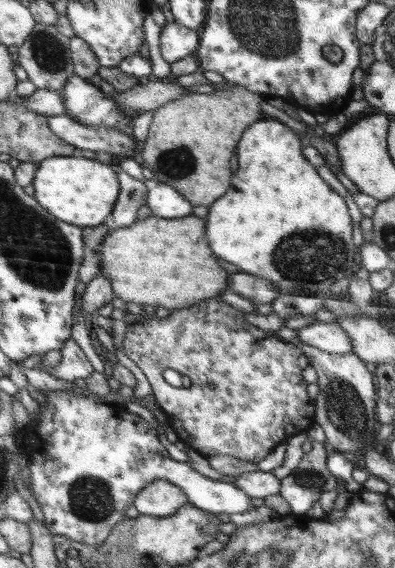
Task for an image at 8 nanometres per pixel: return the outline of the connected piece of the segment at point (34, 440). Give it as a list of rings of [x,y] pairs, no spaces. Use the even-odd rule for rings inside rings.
[[[47,391],[44,397],[46,405],[40,405],[39,417],[29,415],[30,421],[22,430],[24,437],[21,450],[30,463],[29,488],[44,514],[44,526],[52,534],[62,534],[71,540],[100,548],[112,529],[126,518],[126,510],[133,506],[141,490],[157,479],[169,480],[180,486],[188,495],[189,503],[218,516],[221,512],[231,515],[256,508],[251,497],[235,484],[220,479],[209,480],[206,476],[199,476],[199,472],[194,469],[191,470],[188,464],[169,458],[165,446],[155,434],[155,428],[147,426],[137,414],[131,414],[123,408],[113,408],[113,404],[97,403],[93,398],[73,397],[56,391]]]

